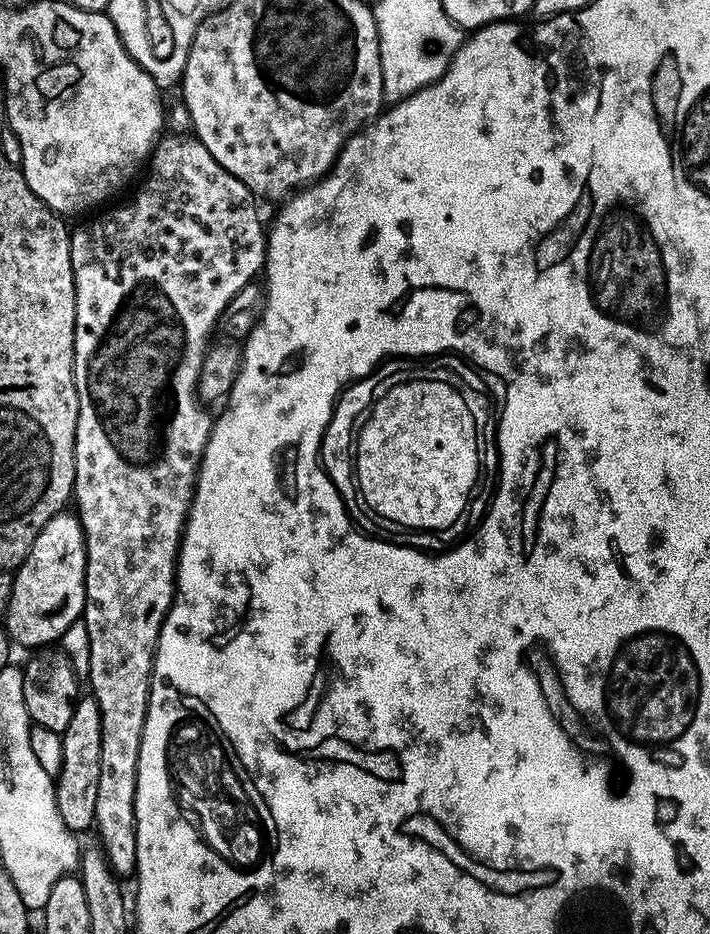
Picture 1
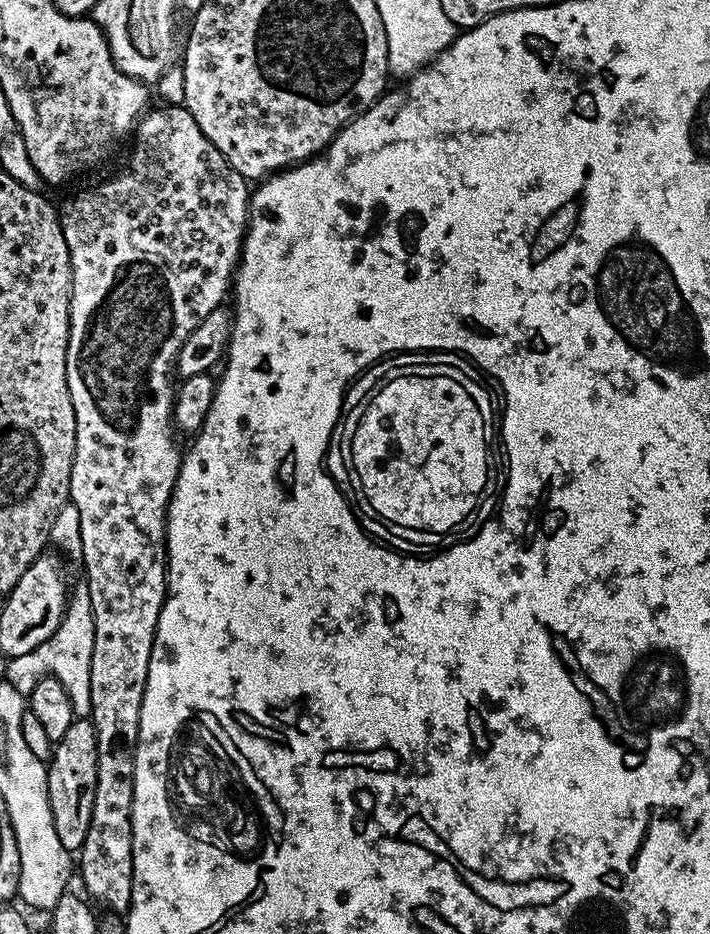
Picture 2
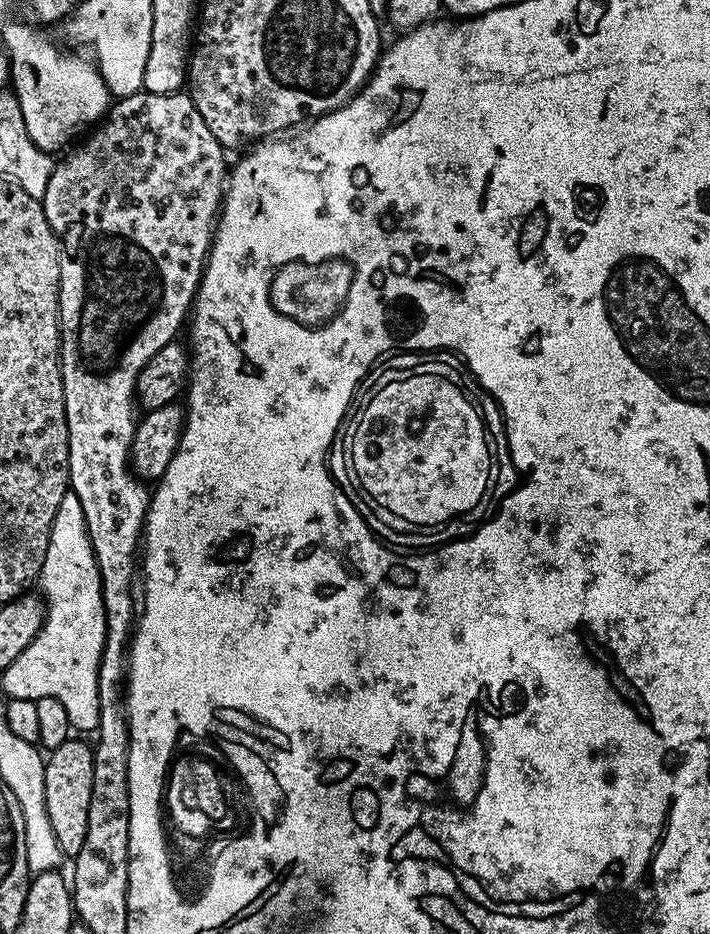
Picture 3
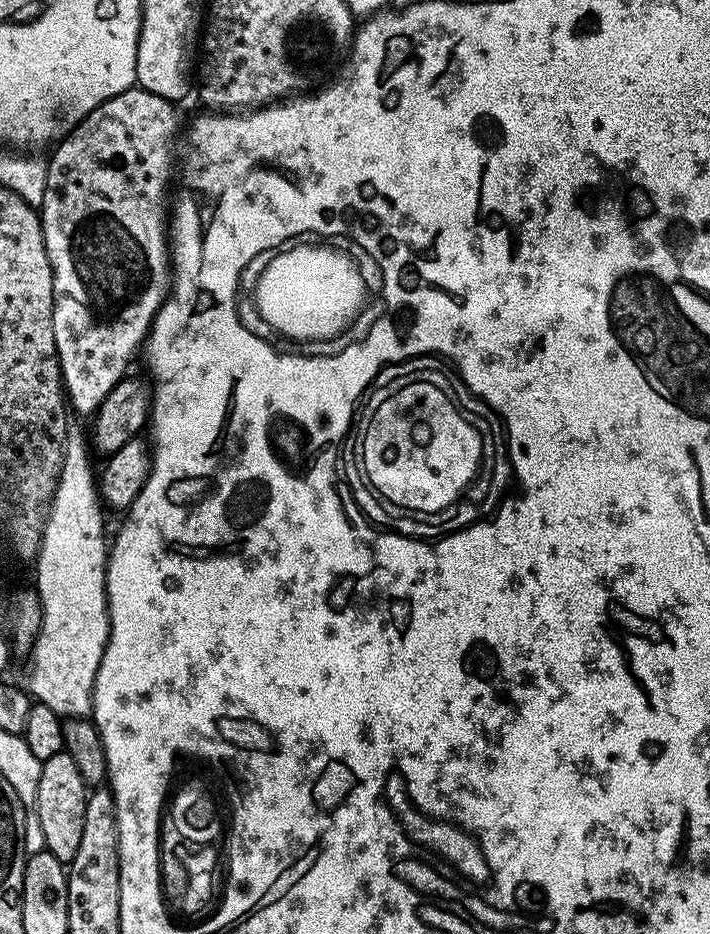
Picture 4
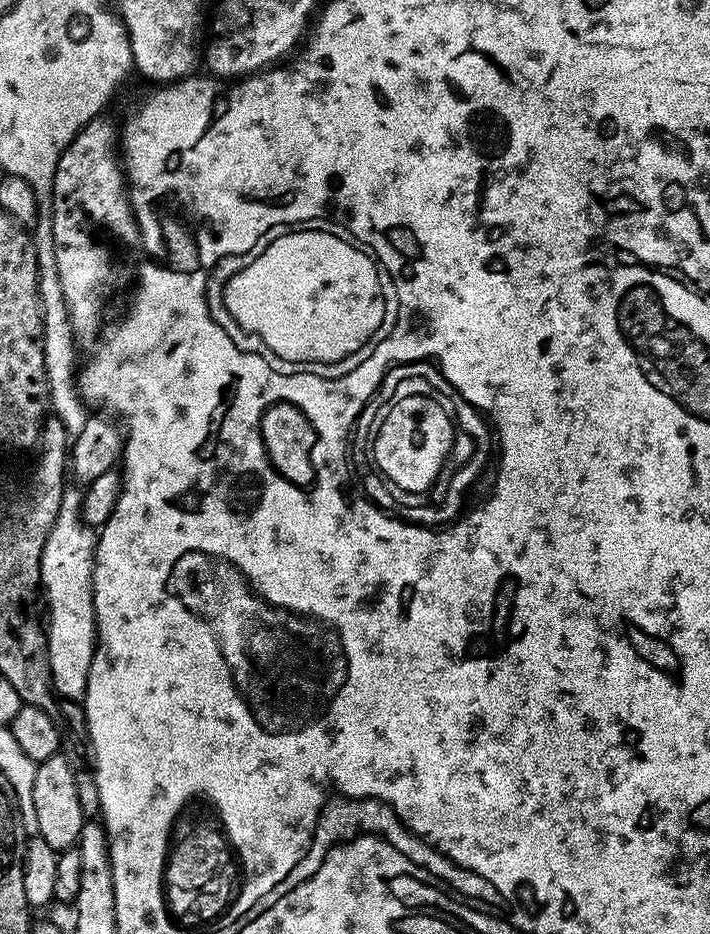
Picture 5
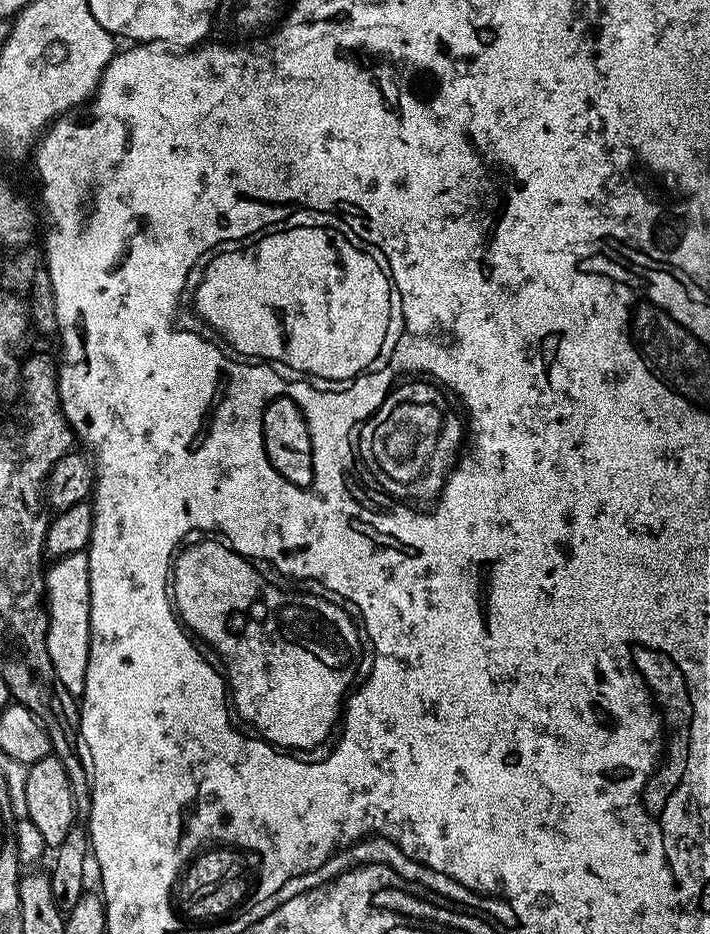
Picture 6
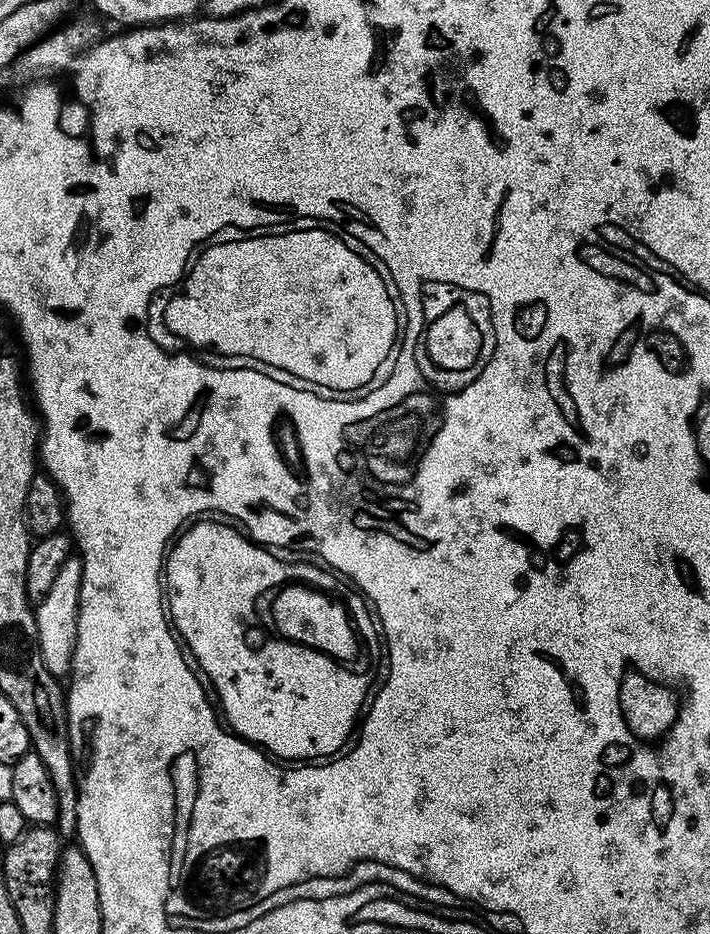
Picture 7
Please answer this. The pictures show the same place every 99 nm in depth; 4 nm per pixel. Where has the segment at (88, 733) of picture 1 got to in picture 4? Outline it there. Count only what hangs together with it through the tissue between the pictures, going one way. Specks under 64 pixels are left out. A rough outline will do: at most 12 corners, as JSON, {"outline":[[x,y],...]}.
{"outline":[[67,750],[43,761],[36,813],[54,858],[78,854],[89,787]]}

